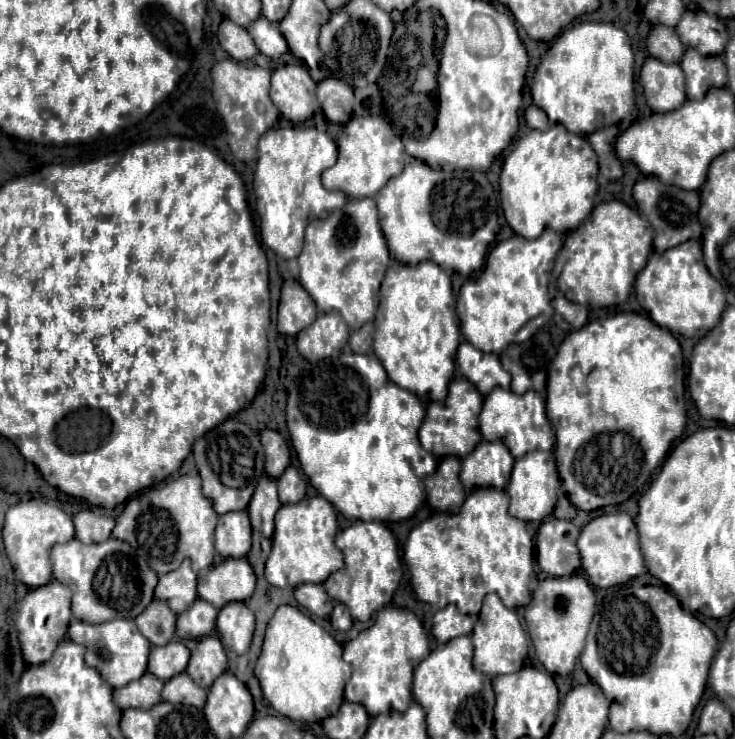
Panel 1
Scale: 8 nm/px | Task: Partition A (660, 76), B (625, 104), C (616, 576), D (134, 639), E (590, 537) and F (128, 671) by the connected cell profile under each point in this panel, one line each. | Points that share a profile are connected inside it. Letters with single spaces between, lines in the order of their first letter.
A
B
C E
D F

